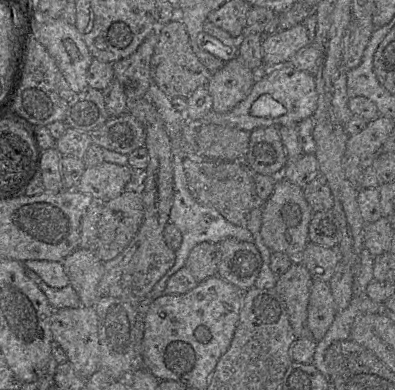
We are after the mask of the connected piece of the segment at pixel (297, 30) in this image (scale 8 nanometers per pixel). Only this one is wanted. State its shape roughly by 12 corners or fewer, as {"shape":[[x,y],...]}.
{"shape":[[303,23],[264,35],[263,65],[289,63],[309,45]]}

